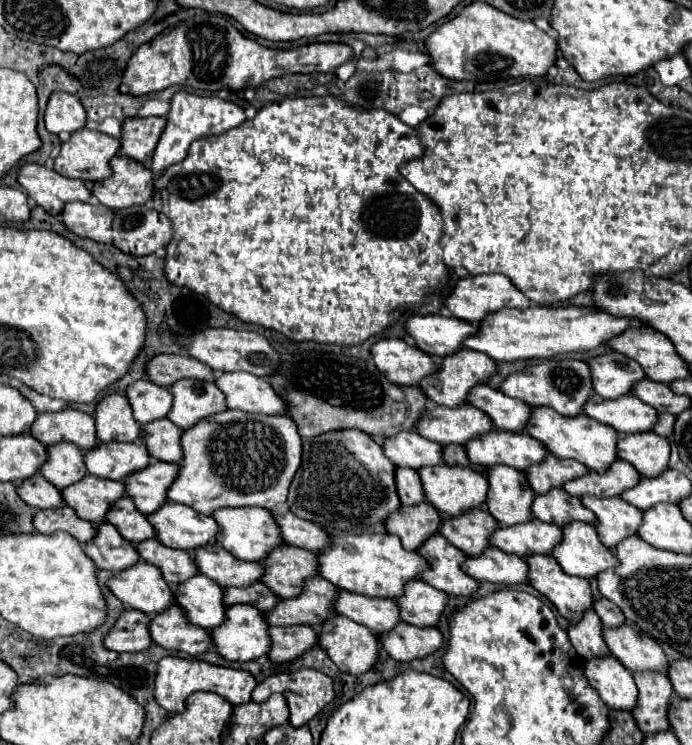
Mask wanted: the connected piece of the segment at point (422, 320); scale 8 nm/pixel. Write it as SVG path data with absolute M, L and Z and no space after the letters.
M413 314L405 322L405 332L423 352L443 358L459 350L463 340L473 336L477 328L447 314Z

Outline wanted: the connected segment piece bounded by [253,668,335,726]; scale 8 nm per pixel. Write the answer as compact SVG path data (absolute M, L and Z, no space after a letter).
M299 668L295 672L281 672L281 674L273 674L269 678L265 678L263 682L259 682L253 690L253 700L255 702L263 702L267 700L271 694L283 694L287 704L289 704L289 722L293 726L305 726L315 714L319 714L323 710L325 704L329 704L335 696L333 692L333 680L329 676L325 676L323 672L319 670L313 670L313 668Z

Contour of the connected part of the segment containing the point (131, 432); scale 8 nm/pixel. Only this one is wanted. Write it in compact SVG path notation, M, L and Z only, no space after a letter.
M107 394L95 406L95 434L99 442L139 442L139 424L121 394Z

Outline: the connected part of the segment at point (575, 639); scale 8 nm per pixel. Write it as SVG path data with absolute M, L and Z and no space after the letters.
M589 608L583 612L579 622L575 622L567 628L567 636L569 636L575 652L581 658L605 656L609 652L607 652L607 648L603 648L603 636L599 636L601 630L603 630L603 624L601 624L599 616Z

